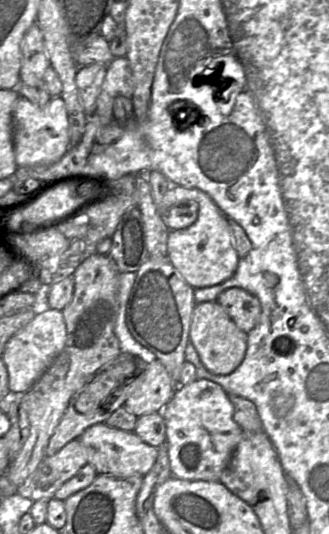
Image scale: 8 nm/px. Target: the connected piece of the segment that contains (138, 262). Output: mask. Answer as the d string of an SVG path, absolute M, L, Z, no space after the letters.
M137 207L122 216L106 256L119 273L137 273L149 259L145 225Z

